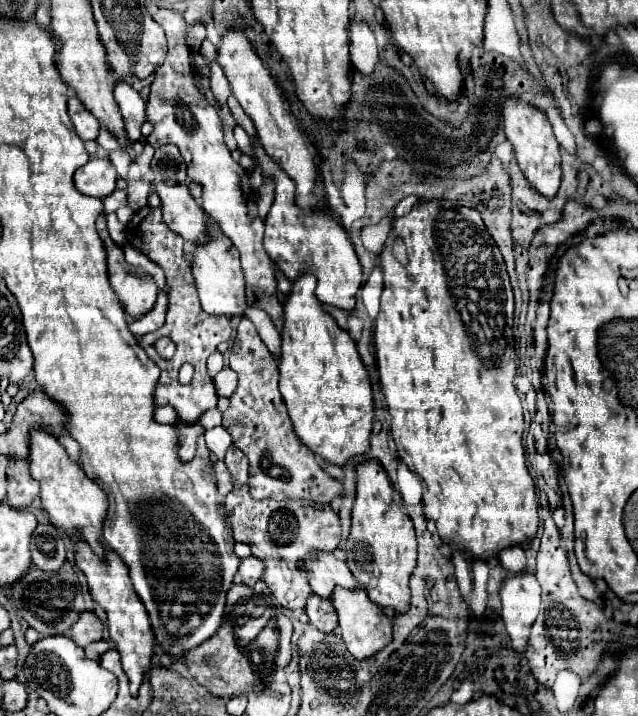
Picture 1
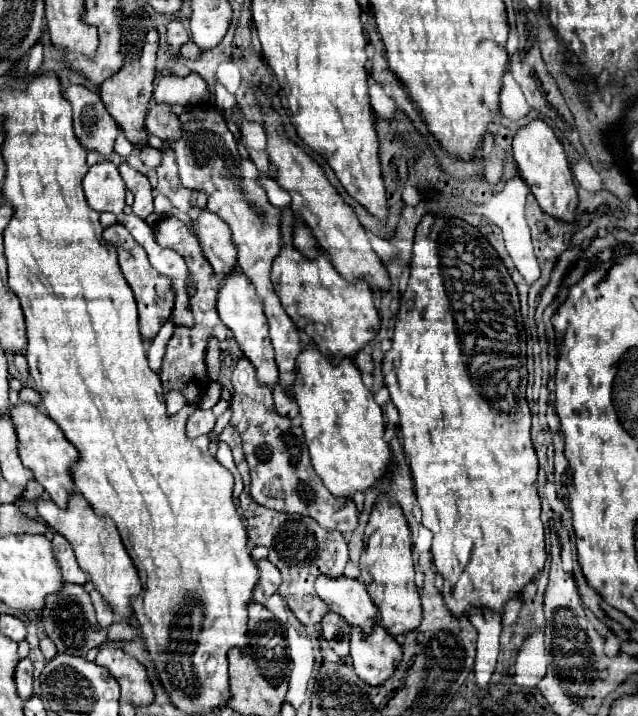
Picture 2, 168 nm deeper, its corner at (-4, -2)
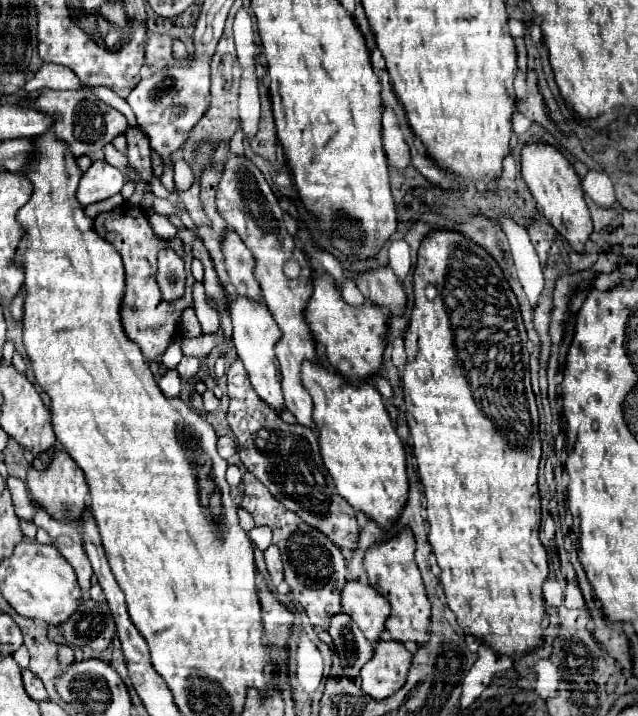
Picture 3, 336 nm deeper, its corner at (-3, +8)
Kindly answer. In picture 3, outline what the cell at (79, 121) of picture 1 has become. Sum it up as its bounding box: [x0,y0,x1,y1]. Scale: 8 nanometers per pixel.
[28,86,128,156]

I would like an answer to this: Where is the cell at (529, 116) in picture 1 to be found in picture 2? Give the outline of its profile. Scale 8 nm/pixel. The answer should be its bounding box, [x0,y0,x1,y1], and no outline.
[513,120,579,222]

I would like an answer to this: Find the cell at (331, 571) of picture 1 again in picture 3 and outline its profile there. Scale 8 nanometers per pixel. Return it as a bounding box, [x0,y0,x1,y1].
[342,580,390,642]

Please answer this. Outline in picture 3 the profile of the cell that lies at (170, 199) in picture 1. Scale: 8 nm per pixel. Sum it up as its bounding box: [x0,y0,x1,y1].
[222,230,260,300]

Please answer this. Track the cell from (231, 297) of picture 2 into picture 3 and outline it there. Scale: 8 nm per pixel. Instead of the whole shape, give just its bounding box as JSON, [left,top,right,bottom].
[230,294,284,410]

